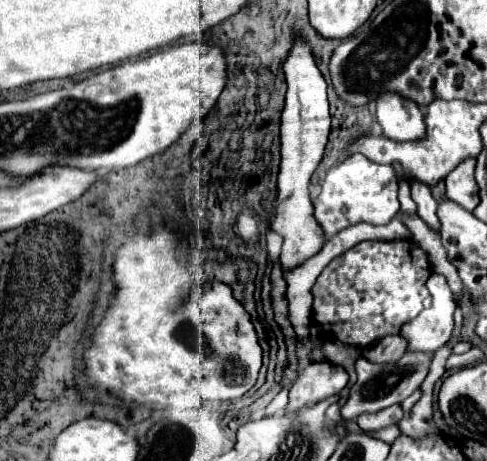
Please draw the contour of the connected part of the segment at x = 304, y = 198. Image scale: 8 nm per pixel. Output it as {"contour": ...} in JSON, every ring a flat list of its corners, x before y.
{"contour":[[297,39,291,49,285,65,287,77,287,97,285,109,281,115,281,171,277,179,277,205,271,219,271,231,283,237,279,265,283,271,291,271,313,257,325,245,325,235,313,219,313,201,309,193,309,179,317,169,323,149,329,137,329,101,327,101,327,83,321,71,315,65,315,59,309,51,305,39]]}

